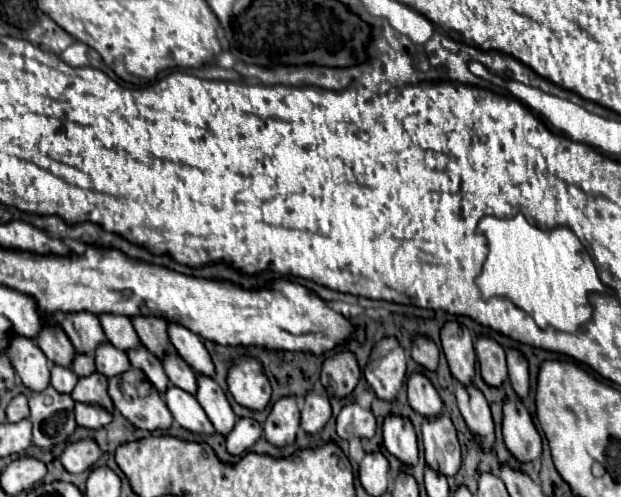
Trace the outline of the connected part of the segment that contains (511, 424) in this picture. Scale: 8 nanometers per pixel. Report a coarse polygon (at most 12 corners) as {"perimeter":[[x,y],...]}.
{"perimeter":[[517,397],[505,401],[503,439],[521,463],[541,457],[541,437]]}

